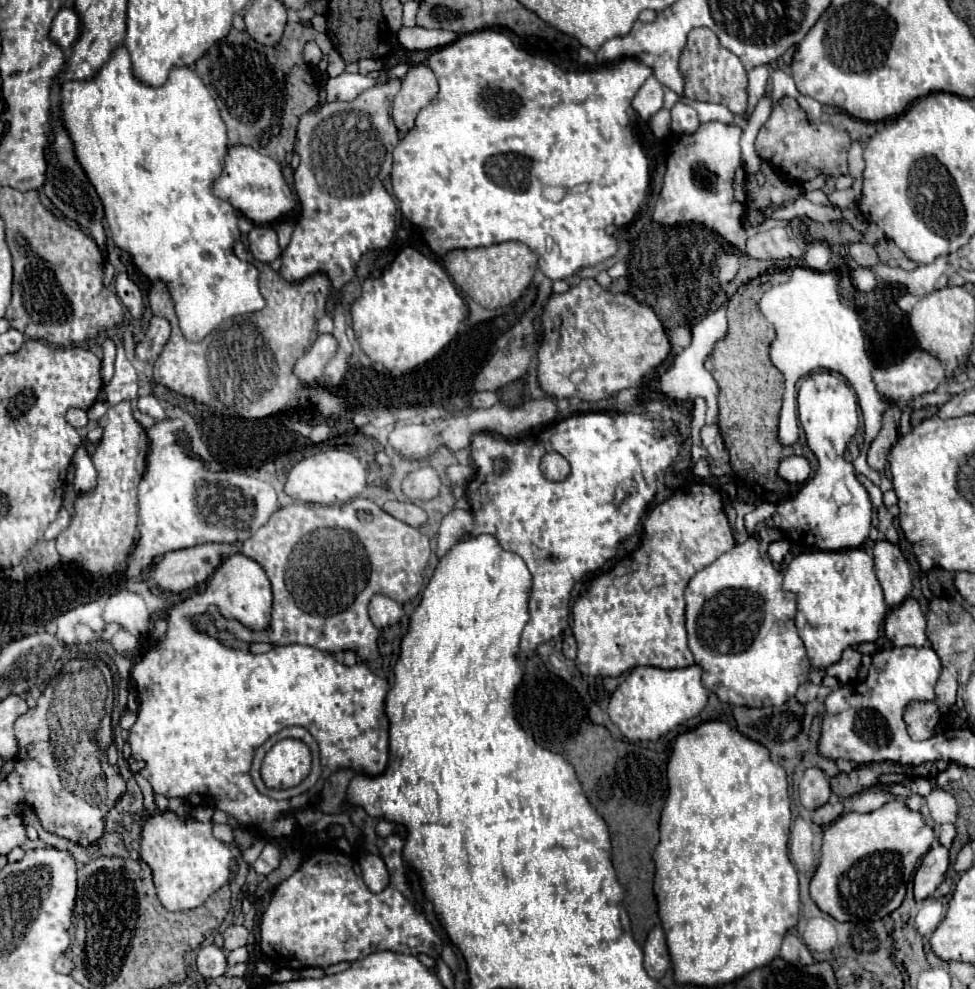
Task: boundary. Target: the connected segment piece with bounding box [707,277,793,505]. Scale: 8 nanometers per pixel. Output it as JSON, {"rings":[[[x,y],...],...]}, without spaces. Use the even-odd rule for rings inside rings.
{"rings":[[[757,277],[737,289],[737,293],[729,299],[729,333],[723,343],[717,343],[711,359],[707,361],[707,369],[719,383],[719,429],[721,437],[725,441],[725,447],[731,455],[731,469],[745,479],[747,483],[757,489],[765,501],[769,503],[781,503],[791,495],[789,485],[777,475],[779,461],[793,455],[793,447],[779,443],[779,413],[783,403],[783,391],[785,391],[785,379],[783,373],[771,363],[769,349],[771,341],[775,341],[775,329],[767,323],[763,313],[759,311],[759,297],[763,295],[763,289],[767,289],[767,281],[763,277]]]}

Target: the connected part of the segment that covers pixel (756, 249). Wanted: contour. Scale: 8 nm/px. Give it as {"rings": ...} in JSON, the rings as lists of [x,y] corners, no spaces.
{"rings":[[[775,227],[751,237],[747,241],[745,253],[753,259],[785,259],[803,255],[799,247],[793,247],[793,239],[789,239],[783,227]]]}

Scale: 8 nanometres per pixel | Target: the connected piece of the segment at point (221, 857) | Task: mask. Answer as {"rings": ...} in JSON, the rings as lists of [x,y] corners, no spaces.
{"rings":[[[169,811],[149,819],[143,827],[141,857],[153,869],[159,901],[169,911],[195,909],[231,877],[231,849],[211,835],[213,823],[199,823],[193,817],[183,823]]]}

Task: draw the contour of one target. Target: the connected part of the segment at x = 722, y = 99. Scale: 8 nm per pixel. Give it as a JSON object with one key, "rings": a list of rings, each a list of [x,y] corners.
{"rings":[[[699,27],[689,33],[687,47],[681,55],[681,69],[687,77],[685,85],[685,97],[693,101],[709,101],[709,103],[721,103],[727,105],[735,115],[747,117],[749,111],[749,93],[747,93],[747,71],[741,65],[741,61],[727,51],[717,35],[711,29]]]}

